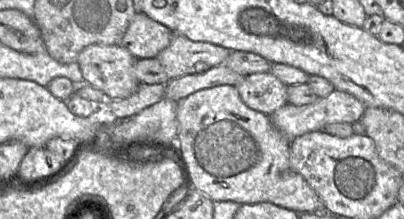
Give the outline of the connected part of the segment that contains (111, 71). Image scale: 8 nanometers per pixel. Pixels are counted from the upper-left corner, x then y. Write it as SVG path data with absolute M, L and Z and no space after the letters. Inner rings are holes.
M90 44L78 55L84 81L100 89L107 100L125 99L136 92L136 58L122 45Z

